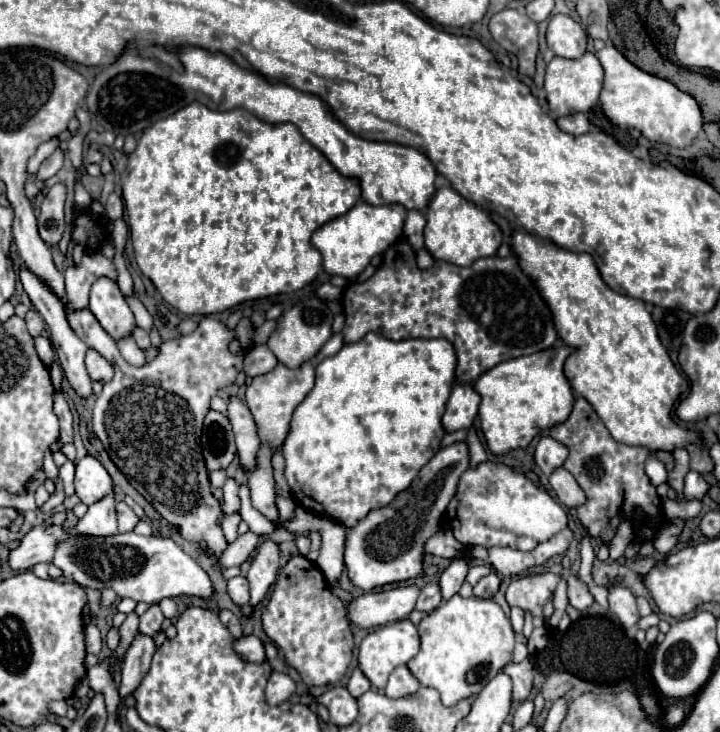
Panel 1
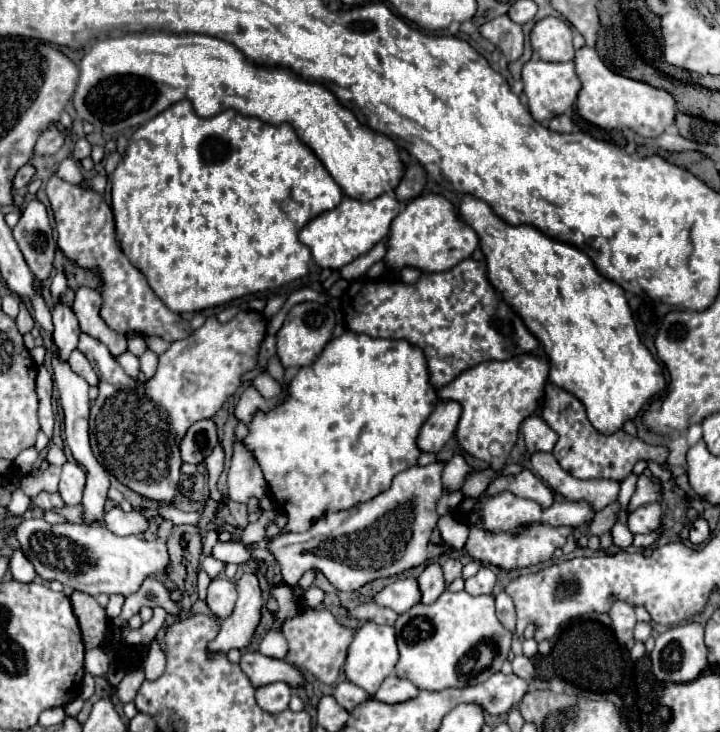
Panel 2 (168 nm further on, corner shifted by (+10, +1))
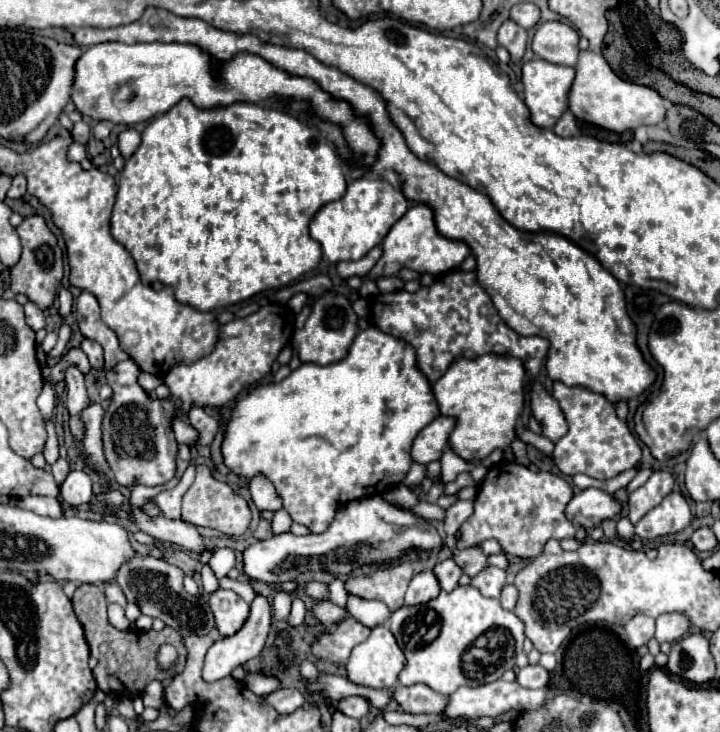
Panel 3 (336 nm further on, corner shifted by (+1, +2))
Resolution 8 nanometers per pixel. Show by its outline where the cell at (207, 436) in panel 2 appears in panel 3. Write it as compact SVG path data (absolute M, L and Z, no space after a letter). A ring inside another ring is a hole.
M180 418L174 420L174 434L176 434L178 444L186 444L186 446L194 446L200 438L198 430L194 426L190 426L188 420L180 420Z

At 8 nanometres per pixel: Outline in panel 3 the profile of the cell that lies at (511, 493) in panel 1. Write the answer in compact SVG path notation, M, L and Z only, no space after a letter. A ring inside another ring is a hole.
M588 488L568 502L566 518L576 528L594 528L606 518L614 518L620 512L620 502L600 488Z

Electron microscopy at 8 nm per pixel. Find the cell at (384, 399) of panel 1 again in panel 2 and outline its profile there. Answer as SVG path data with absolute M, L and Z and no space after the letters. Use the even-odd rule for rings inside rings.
M353 331L329 341L313 365L301 367L287 383L287 395L289 399L271 411L253 413L243 445L257 459L271 497L287 515L287 531L297 533L307 531L315 519L329 511L349 509L389 489L397 473L417 463L421 455L415 443L419 429L437 405L421 349L405 343L405 339L373 339Z

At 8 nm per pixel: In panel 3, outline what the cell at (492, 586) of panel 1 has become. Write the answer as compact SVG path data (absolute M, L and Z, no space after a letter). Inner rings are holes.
M486 566L480 574L472 578L472 586L490 598L500 598L500 590L504 588L504 584L506 584L506 572L496 566Z

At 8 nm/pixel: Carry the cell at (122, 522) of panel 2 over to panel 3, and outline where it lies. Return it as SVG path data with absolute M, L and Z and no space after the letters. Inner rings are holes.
M138 510L134 524L140 532L146 532L146 534L158 538L160 542L170 542L170 544L176 544L176 546L190 550L190 552L204 552L204 544L202 544L200 534L188 522L166 520L164 516L152 518L152 516Z

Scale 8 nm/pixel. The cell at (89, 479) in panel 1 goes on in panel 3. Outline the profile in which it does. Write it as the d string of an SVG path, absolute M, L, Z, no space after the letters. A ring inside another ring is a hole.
M72 470L60 486L60 496L70 506L80 506L92 498L92 480L84 470Z

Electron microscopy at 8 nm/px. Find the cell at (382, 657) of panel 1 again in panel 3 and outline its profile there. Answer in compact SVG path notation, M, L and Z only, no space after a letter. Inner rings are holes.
M380 624L380 626L374 626L370 636L352 650L352 656L346 664L346 672L348 672L348 680L352 680L354 684L376 688L376 690L382 690L382 688L390 690L392 686L398 684L398 674L402 672L404 666L406 666L406 658L398 646L394 634L390 632L388 626Z

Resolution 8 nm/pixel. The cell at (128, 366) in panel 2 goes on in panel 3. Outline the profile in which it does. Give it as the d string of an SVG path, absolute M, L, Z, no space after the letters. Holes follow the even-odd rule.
M140 372L140 376L138 376L138 382L140 382L140 386L146 390L146 392L152 392L162 380L158 378L158 376L154 376L154 374L146 374L146 372Z

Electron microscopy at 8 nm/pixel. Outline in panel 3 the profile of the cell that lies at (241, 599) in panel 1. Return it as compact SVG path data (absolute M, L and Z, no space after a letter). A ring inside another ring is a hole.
M218 588L210 596L208 604L210 604L210 610L214 612L216 626L222 636L236 634L246 622L248 610L250 610L250 606L236 592L224 590L224 588Z

